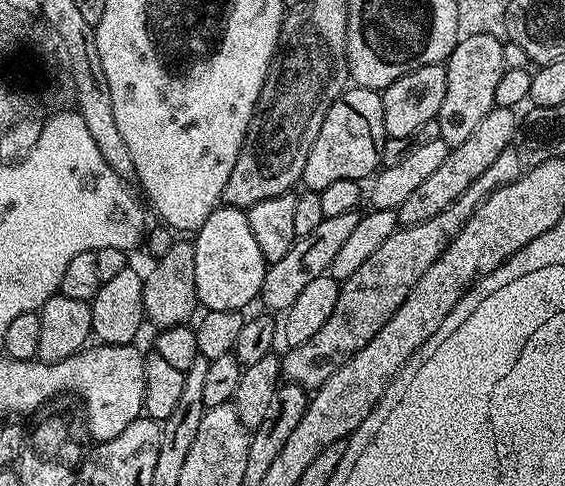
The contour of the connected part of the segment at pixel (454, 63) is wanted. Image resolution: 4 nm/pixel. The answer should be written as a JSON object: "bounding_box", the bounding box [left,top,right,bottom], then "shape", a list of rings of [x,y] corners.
{"bounding_box":[438,33,504,148],"shape":[[[476,33],[462,35],[454,52],[446,60],[448,90],[444,92],[444,105],[440,105],[438,114],[438,138],[443,139],[450,148],[460,145],[460,141],[474,132],[476,125],[488,117],[494,107],[496,85],[504,70],[502,62],[503,40],[496,35]]]}

